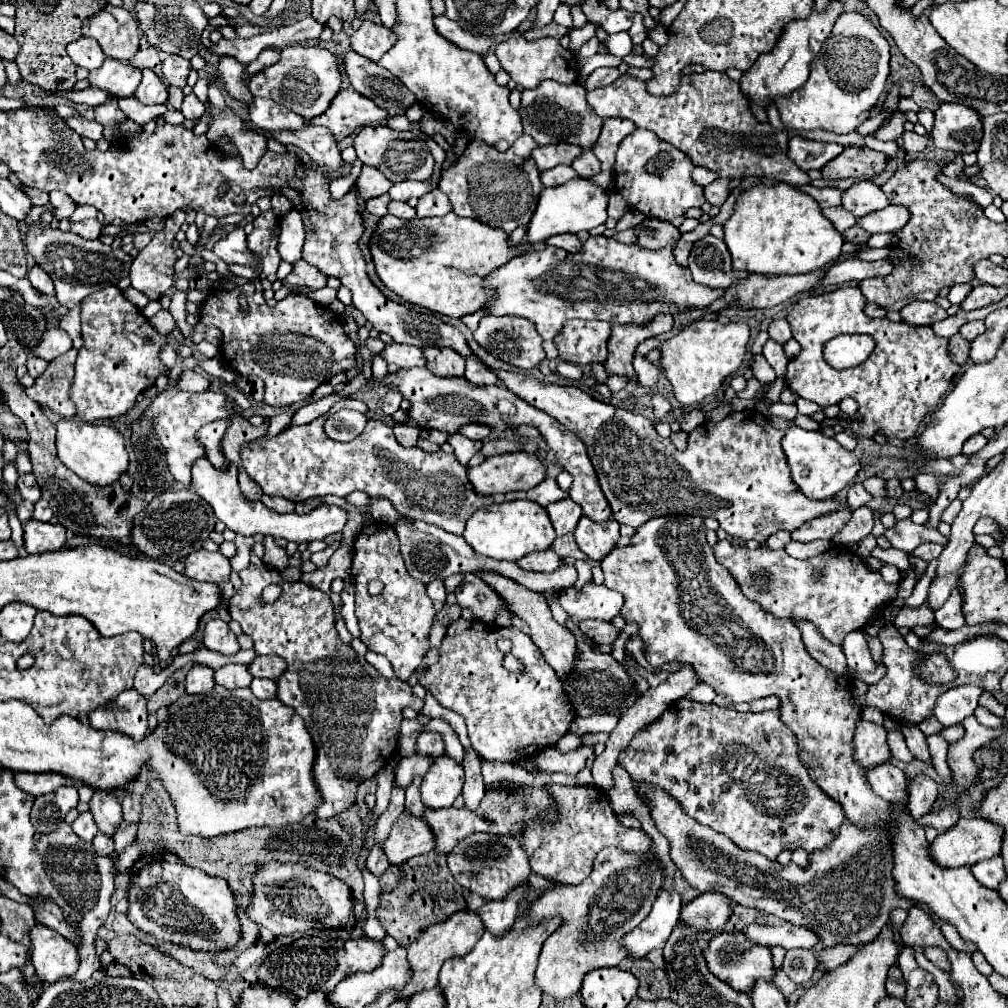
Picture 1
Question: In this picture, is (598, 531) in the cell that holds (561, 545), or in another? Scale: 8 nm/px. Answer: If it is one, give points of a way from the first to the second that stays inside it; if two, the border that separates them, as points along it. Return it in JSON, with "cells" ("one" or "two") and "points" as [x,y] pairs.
{"cells":"two","points":[[574,533],[578,548],[589,557]]}

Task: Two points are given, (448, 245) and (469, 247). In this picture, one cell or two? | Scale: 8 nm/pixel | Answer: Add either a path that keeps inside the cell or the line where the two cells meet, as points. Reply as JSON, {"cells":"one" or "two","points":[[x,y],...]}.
{"cells":"one","points":[[459,243]]}

